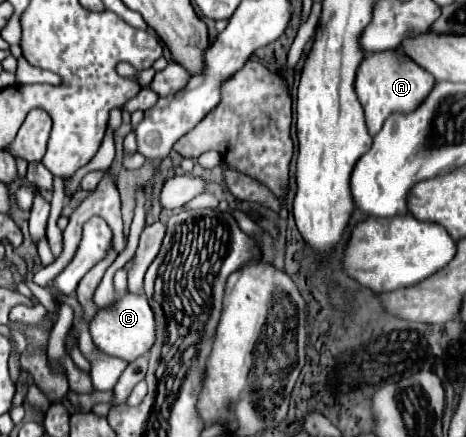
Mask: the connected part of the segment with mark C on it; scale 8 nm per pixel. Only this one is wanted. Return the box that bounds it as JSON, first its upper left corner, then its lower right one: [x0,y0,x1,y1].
[88,293,154,361]

